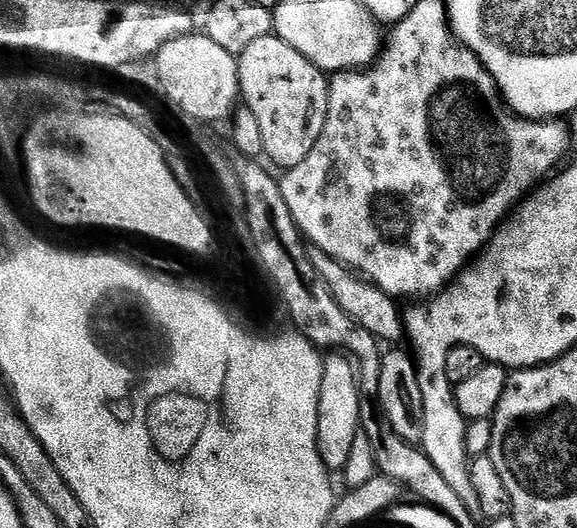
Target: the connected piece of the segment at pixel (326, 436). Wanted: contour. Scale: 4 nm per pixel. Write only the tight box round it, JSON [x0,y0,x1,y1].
[318,352,360,472]

